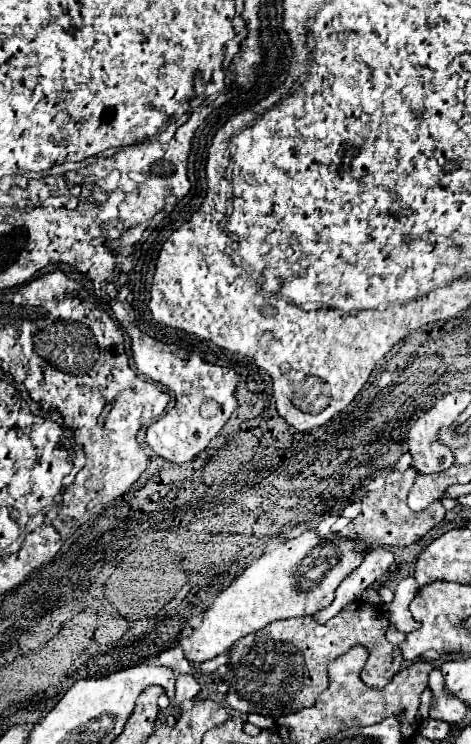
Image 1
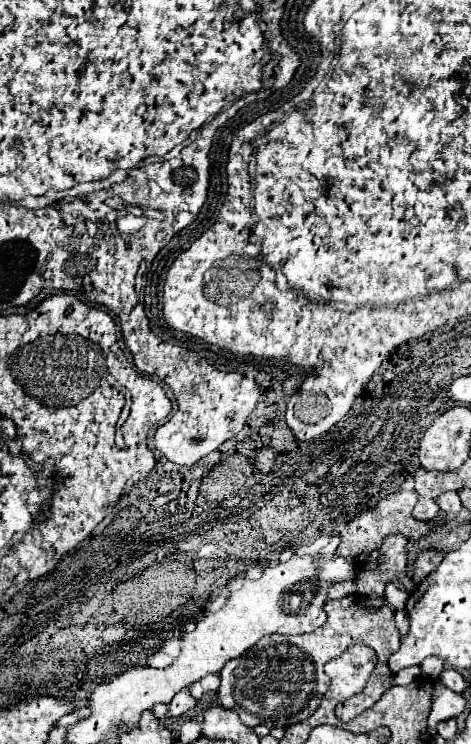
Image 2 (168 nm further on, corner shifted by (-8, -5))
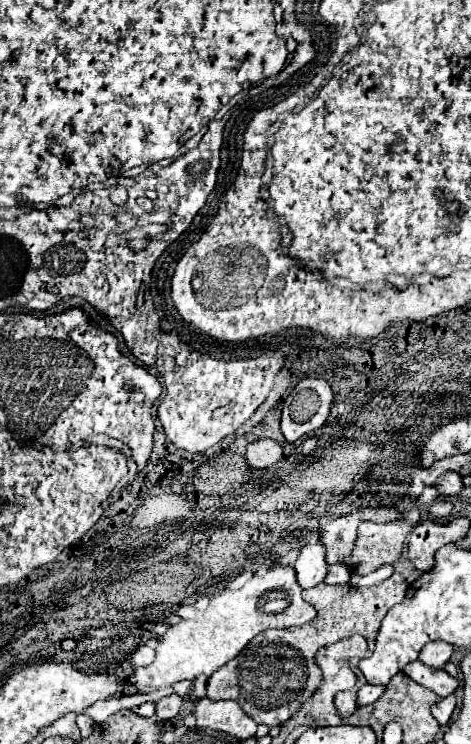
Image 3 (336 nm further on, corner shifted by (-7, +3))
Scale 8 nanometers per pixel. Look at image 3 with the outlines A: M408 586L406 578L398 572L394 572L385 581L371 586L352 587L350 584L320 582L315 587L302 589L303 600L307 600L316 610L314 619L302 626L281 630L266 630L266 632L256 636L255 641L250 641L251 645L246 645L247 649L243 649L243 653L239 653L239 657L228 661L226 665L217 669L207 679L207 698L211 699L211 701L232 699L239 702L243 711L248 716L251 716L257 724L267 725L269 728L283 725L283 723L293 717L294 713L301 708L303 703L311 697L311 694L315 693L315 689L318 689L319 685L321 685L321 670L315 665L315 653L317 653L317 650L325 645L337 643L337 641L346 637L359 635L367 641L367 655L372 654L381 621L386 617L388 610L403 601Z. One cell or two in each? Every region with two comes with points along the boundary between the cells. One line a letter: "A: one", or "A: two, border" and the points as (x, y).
A: one

